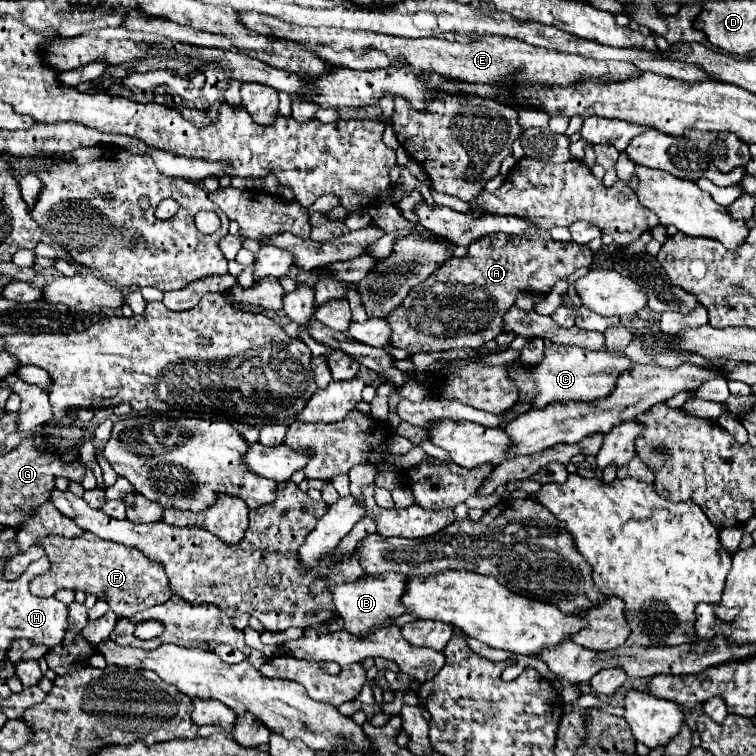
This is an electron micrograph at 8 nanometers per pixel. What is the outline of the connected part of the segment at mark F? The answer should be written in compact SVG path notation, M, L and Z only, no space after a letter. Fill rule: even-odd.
M89 532L75 538L63 536L62 540L61 536L61 540L53 540L54 538L41 540L47 550L51 568L43 576L31 580L31 594L53 596L59 588L83 590L107 600L117 616L135 616L137 612L155 604L163 604L171 598L171 588L163 566L159 562L147 560L147 556L143 556L143 552L139 552L137 548L127 548L119 542L103 540Z

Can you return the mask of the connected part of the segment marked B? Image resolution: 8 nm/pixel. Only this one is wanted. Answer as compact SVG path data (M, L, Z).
M385 572L383 576L371 576L365 574L357 578L355 582L343 582L331 586L331 600L337 608L337 614L345 620L345 630L361 636L371 626L385 626L389 618L401 616L405 610L399 604L399 598L403 594L407 576L399 576L395 572Z

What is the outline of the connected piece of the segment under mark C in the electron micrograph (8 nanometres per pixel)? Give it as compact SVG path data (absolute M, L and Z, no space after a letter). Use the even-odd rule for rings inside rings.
M551 344L545 348L543 362L535 366L525 366L521 360L511 362L507 370L515 388L519 388L519 402L529 404L531 408L545 408L551 402L569 402L569 400L595 400L607 396L621 372L631 368L631 360L611 352L595 352L579 346L557 346Z

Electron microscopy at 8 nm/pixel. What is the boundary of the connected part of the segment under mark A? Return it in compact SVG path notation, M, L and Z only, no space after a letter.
M533 228L525 234L511 236L511 234L487 234L477 238L469 244L467 256L457 258L451 256L443 268L435 270L423 284L415 286L403 304L395 308L385 320L391 324L391 346L409 350L411 354L417 352L443 352L453 348L481 348L487 340L497 338L503 332L503 314L511 308L515 302L515 296L519 290L527 292L549 292L553 284L573 274L577 268L589 266L593 262L593 252L587 244L575 244L575 242L557 242L551 238L547 230Z

